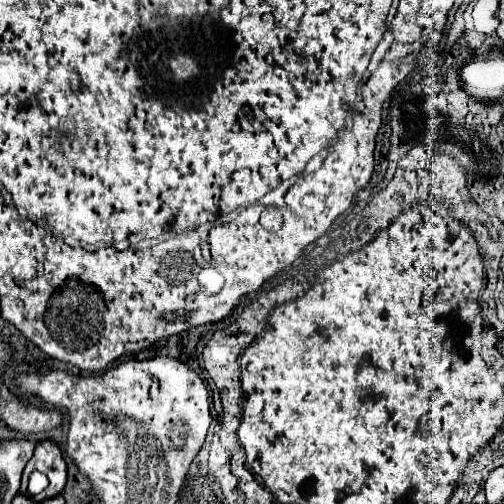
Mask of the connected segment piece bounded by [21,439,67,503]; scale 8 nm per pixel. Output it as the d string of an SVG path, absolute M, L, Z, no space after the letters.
M41 439L41 441L37 443L35 455L31 457L31 461L27 463L27 467L25 467L25 471L23 471L21 493L27 491L27 479L29 479L29 475L33 473L33 469L45 473L47 479L49 479L49 487L47 487L43 493L39 493L39 495L33 497L37 503L43 501L43 499L55 497L55 495L59 495L59 493L63 491L63 487L65 487L65 483L67 483L67 465L65 465L63 455L61 455L61 451L59 451L59 447L57 447L55 441L51 441L51 439Z

